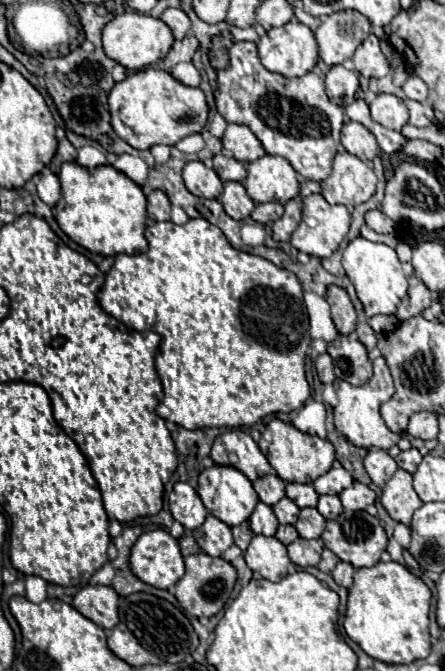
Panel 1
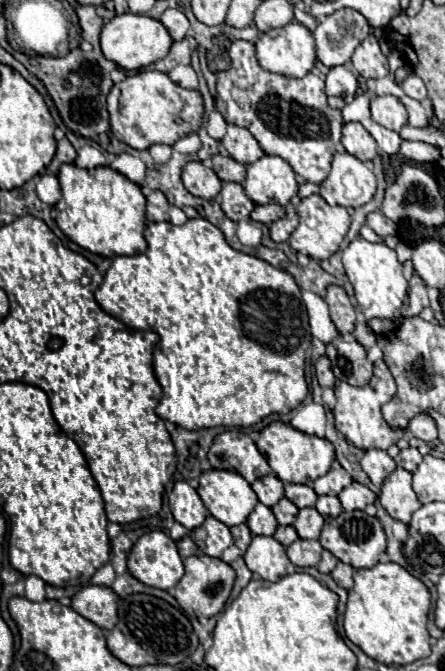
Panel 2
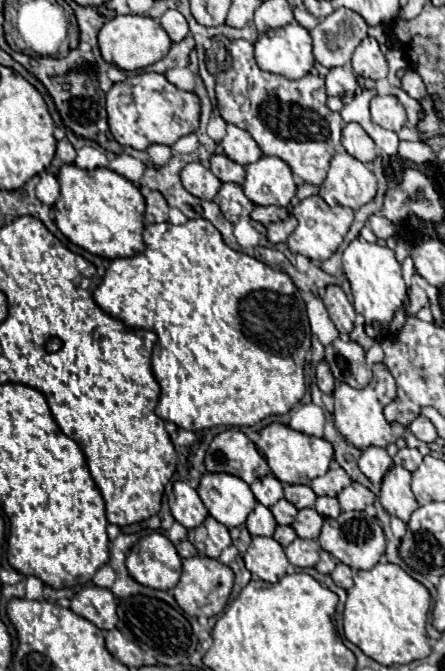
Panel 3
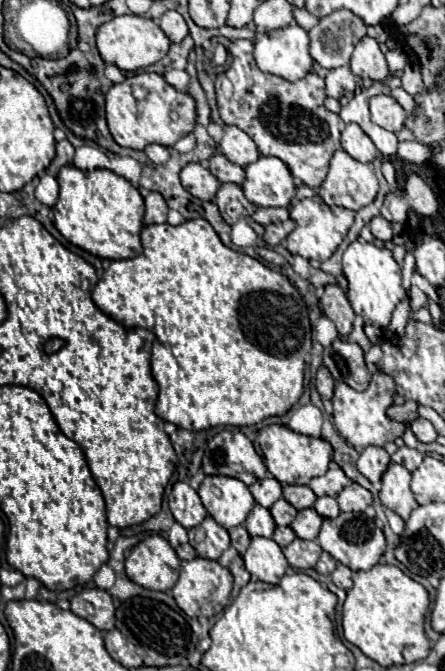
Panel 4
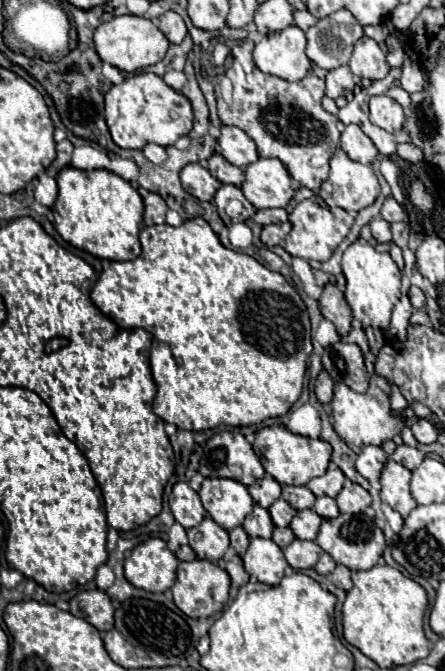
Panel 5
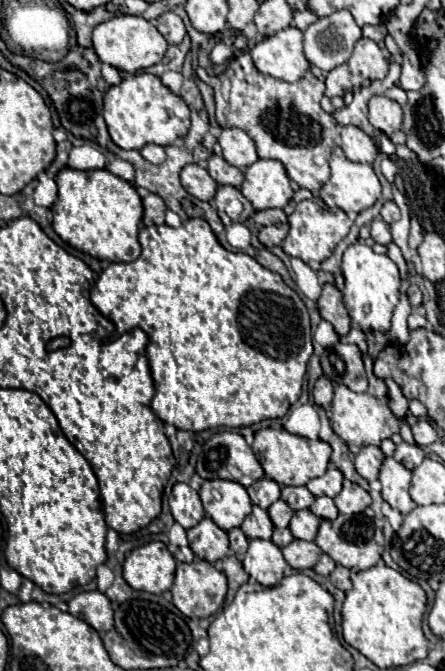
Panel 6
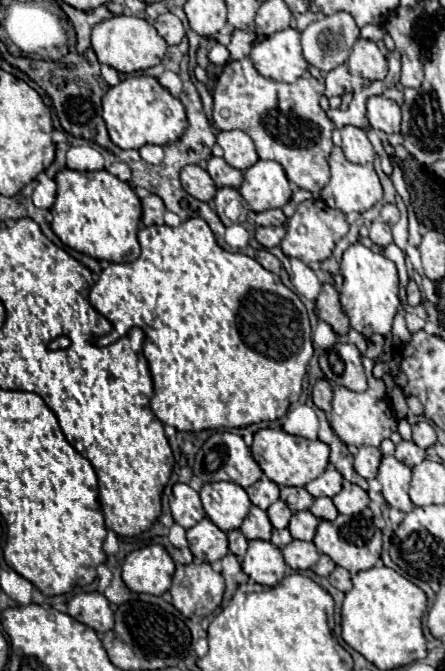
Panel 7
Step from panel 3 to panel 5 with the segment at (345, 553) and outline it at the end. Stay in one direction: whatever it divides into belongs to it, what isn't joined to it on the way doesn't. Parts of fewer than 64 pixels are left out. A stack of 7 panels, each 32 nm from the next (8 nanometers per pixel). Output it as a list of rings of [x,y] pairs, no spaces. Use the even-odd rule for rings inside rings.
[[[340,514],[334,520],[322,520],[316,544],[324,552],[328,552],[336,564],[342,564],[354,572],[368,570],[368,568],[376,566],[384,548],[386,548],[386,540],[384,540],[382,530],[366,514]]]

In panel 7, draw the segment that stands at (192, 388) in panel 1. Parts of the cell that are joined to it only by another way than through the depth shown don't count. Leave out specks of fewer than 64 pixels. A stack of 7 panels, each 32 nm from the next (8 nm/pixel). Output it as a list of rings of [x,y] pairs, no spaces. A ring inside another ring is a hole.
[[[188,218],[176,228],[170,226],[148,226],[138,232],[138,242],[142,246],[140,256],[134,262],[126,264],[110,264],[102,274],[100,280],[90,290],[90,304],[112,324],[112,328],[122,336],[124,330],[130,326],[140,326],[144,330],[144,356],[150,366],[152,382],[154,382],[154,396],[150,400],[150,408],[162,424],[168,424],[176,430],[184,432],[200,432],[200,430],[216,430],[216,428],[242,428],[258,422],[278,420],[286,414],[288,406],[300,398],[302,382],[306,374],[306,366],[312,358],[312,342],[310,342],[310,322],[304,304],[300,298],[288,290],[280,278],[268,270],[264,270],[256,260],[222,250],[212,230],[202,218]]]

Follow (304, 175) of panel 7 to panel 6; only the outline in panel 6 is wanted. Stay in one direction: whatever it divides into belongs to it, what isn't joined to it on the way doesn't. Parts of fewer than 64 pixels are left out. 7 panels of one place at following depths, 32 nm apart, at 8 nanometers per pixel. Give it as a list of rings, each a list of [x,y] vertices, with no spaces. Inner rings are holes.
[[[244,52],[244,56],[232,58],[228,68],[220,76],[212,78],[212,88],[214,88],[214,100],[216,100],[216,122],[222,128],[244,130],[256,142],[256,150],[258,150],[260,158],[270,158],[270,160],[282,162],[290,180],[294,180],[300,188],[306,188],[314,196],[318,196],[320,188],[330,178],[328,158],[334,148],[334,128],[336,128],[334,118],[320,108],[320,98],[324,96],[324,82],[320,82],[310,72],[306,72],[294,84],[264,76],[256,70],[250,54]]]

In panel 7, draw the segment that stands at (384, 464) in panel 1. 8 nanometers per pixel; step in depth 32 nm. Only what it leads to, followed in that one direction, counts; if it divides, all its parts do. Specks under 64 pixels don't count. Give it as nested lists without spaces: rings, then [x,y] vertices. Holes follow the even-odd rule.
[[[362,446],[358,448],[358,454],[354,456],[354,470],[366,478],[366,480],[372,480],[378,472],[378,466],[380,466],[380,460],[382,460],[382,452],[374,446]]]

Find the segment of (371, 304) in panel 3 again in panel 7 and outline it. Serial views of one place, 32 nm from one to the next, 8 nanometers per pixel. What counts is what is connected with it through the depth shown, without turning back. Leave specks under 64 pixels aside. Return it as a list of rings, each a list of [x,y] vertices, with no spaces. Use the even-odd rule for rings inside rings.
[[[352,244],[340,262],[340,272],[344,276],[344,286],[340,290],[340,304],[346,316],[350,318],[350,326],[370,338],[372,334],[388,336],[392,332],[392,320],[398,312],[398,274],[396,264],[384,258],[380,252],[372,252],[364,244]]]

